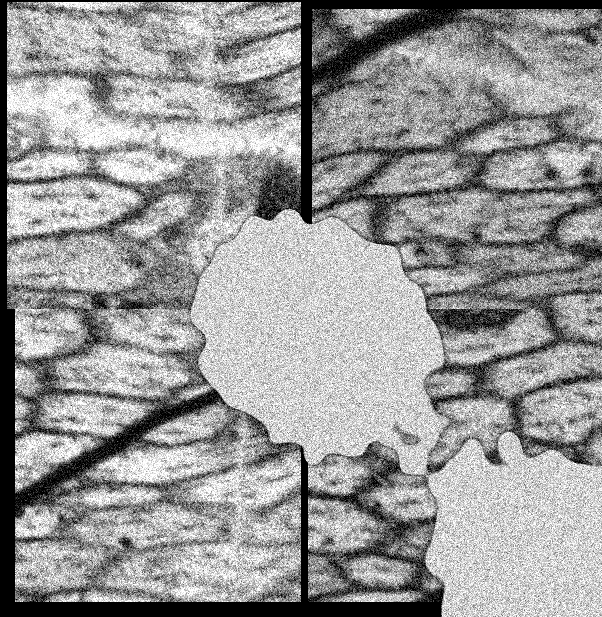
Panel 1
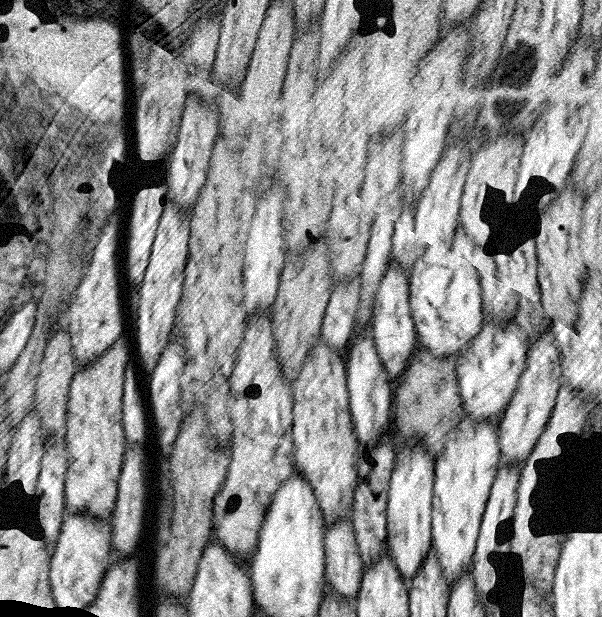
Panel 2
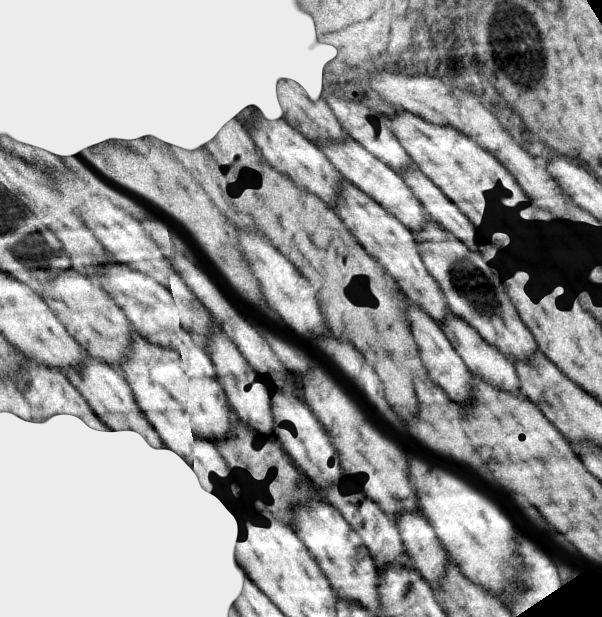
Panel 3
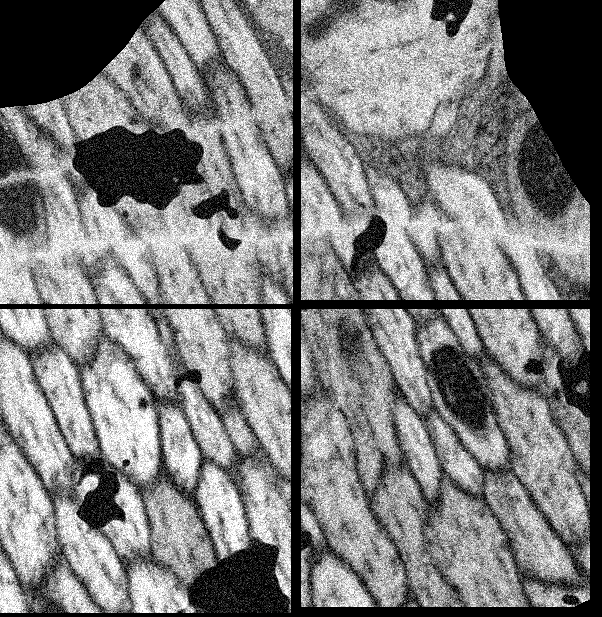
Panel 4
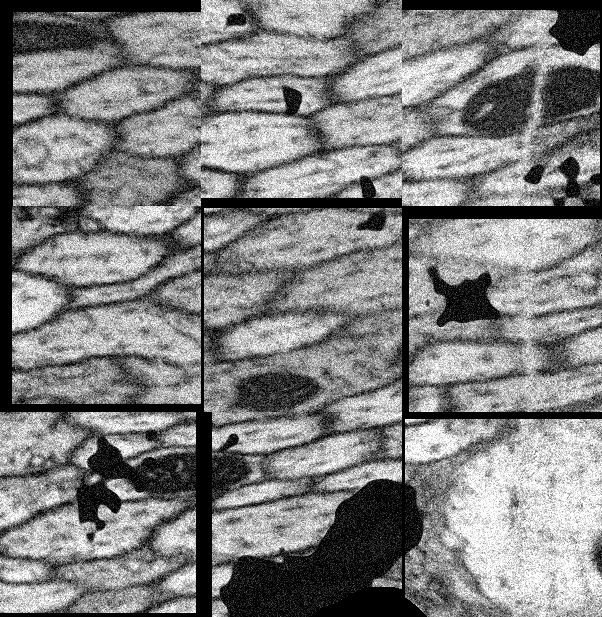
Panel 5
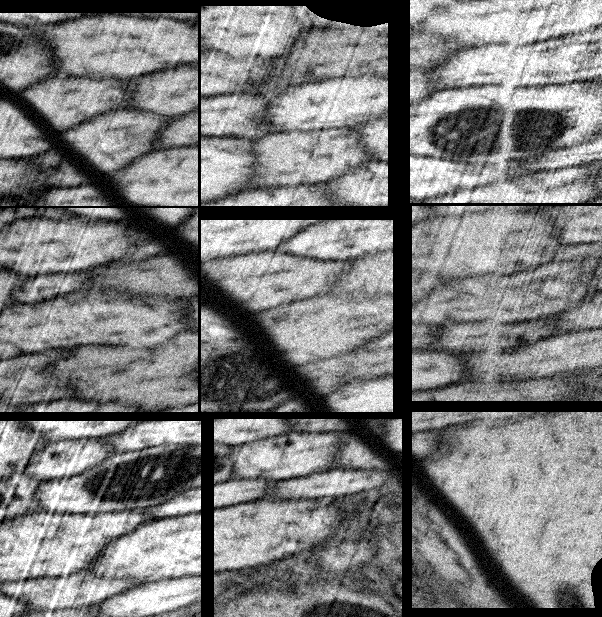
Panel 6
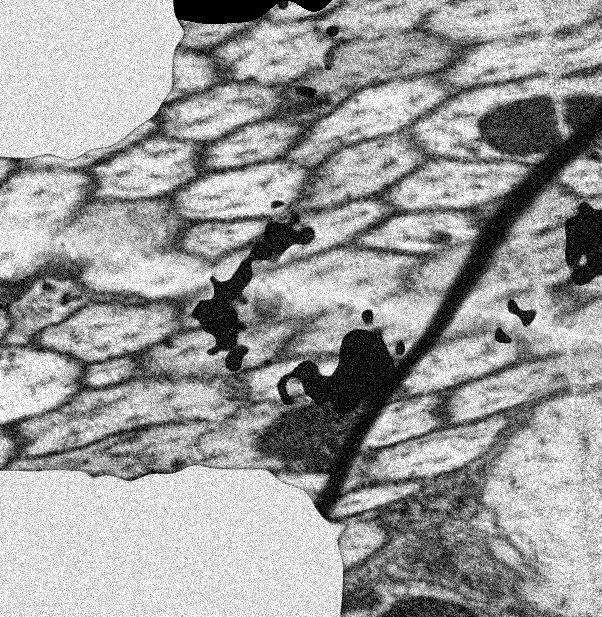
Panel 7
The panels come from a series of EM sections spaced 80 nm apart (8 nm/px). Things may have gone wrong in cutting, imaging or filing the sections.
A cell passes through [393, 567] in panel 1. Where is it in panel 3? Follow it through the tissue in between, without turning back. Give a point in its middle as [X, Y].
[430, 558]

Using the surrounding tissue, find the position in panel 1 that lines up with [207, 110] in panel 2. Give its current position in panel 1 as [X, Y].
[182, 93]

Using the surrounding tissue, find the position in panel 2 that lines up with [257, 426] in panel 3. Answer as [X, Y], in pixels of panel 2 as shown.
[402, 378]

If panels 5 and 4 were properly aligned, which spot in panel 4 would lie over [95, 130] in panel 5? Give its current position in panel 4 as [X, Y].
[146, 602]

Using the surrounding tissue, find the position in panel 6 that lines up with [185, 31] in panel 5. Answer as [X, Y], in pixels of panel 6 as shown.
[155, 36]

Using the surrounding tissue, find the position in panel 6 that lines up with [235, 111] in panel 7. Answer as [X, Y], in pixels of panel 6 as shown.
[181, 90]

